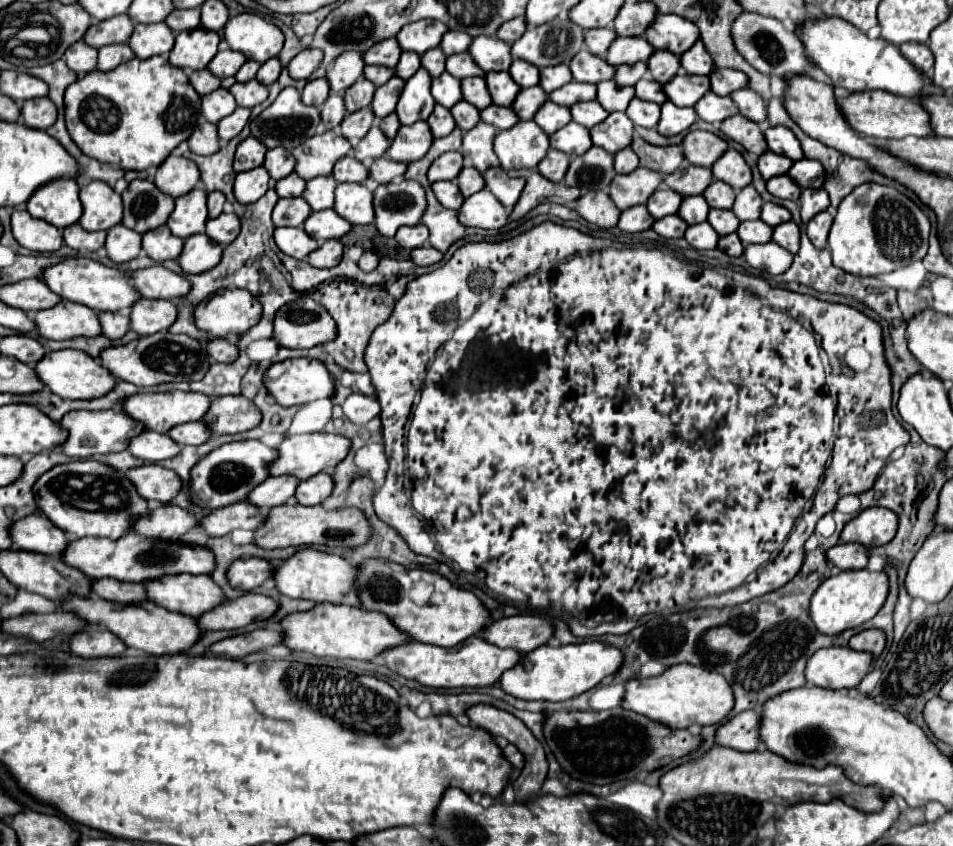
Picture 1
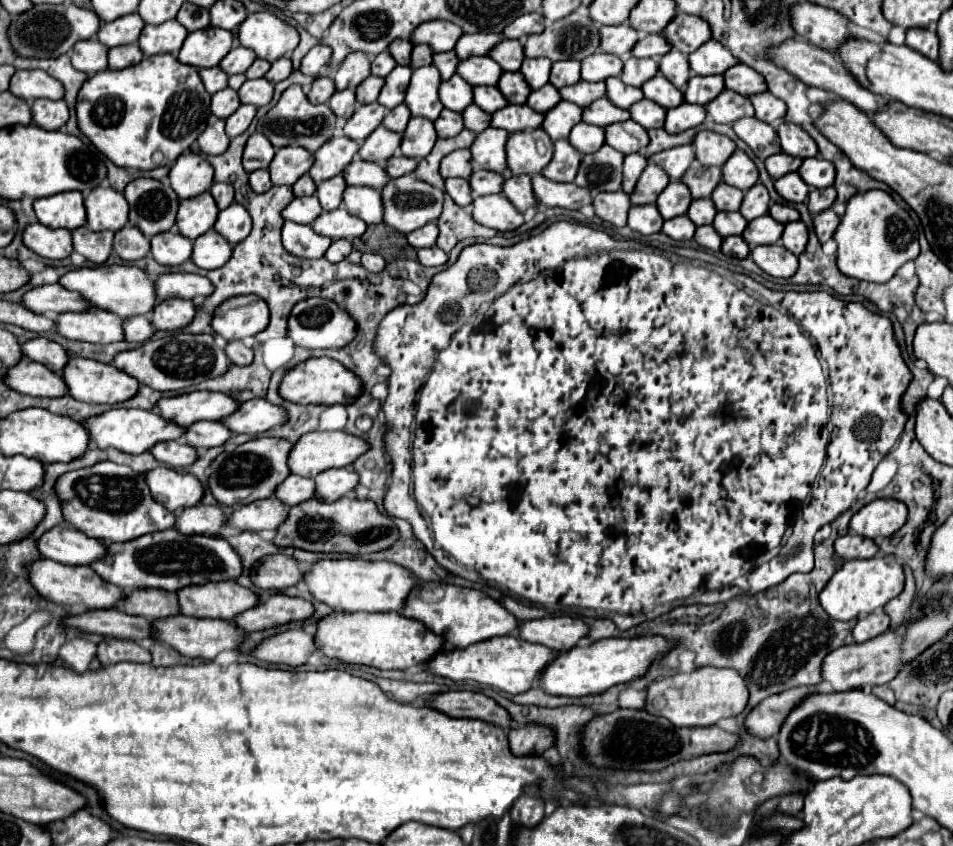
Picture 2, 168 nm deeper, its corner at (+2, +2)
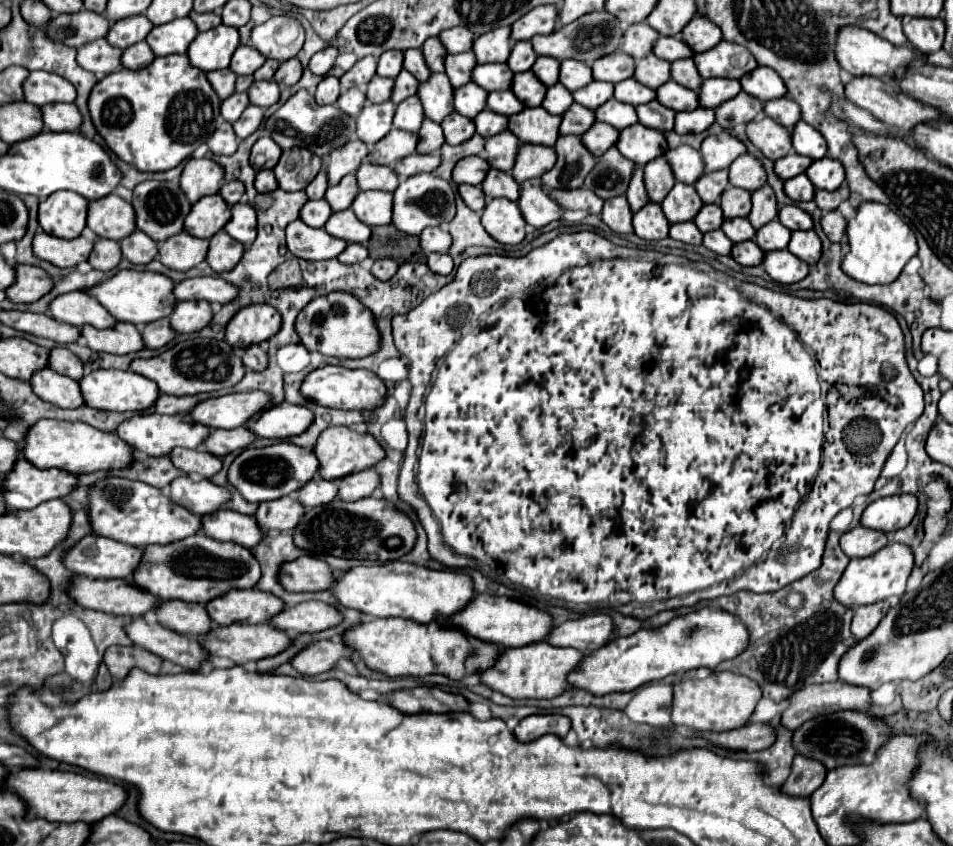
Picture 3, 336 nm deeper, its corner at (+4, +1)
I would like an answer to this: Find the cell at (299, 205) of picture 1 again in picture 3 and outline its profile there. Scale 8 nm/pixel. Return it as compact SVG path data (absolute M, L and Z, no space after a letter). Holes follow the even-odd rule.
M325 199L319 201L307 201L305 207L301 209L301 219L305 223L309 223L309 227L323 227L327 223L327 219L331 217L331 207Z

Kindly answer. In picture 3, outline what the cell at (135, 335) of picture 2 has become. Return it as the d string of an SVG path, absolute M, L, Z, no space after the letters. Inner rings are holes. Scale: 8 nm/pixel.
M161 319L161 321L153 321L153 325L145 325L143 327L143 337L149 349L161 349L167 343L171 343L175 339L175 329L169 325L169 319Z

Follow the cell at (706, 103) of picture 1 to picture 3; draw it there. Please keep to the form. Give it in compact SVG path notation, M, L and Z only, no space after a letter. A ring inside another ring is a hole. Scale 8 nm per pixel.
M741 91L737 97L729 99L729 103L723 103L715 109L717 115L717 123L723 129L733 129L739 123L749 123L753 121L761 111L763 111L765 103L747 95L745 91Z

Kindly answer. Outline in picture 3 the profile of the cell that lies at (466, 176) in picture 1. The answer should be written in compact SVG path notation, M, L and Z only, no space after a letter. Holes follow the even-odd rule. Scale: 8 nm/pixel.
M489 169L481 187L483 187L483 193L487 195L487 199L505 197L509 201L517 201L519 189L521 189L511 173L505 173L505 171L499 171L499 169Z

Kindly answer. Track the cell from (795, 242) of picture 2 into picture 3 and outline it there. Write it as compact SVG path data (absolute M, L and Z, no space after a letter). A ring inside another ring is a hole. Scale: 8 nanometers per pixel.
M797 231L791 237L791 243L787 247L793 255L803 259L809 265L815 265L821 259L821 239L815 231Z

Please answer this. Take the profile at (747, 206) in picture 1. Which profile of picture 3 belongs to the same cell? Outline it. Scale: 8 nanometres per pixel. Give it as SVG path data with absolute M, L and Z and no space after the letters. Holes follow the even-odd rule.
M763 185L761 189L757 189L751 199L753 199L753 209L751 209L747 219L751 221L751 225L755 229L759 229L759 227L767 225L769 221L777 219L777 213L779 213L777 201L775 201L775 193L769 185Z

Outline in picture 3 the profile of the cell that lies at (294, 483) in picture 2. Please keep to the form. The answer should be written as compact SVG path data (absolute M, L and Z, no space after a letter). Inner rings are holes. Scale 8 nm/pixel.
M321 477L313 479L309 485L305 485L305 489L301 489L299 501L309 509L309 507L317 507L317 505L327 505L331 503L339 493L339 487L335 481L325 481Z

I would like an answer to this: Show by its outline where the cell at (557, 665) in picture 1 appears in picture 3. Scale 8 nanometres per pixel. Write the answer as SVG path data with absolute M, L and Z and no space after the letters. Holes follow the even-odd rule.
M703 607L655 629L639 629L629 637L615 637L609 645L587 655L573 673L569 673L571 687L583 687L595 695L613 691L635 691L637 687L659 681L667 675L691 671L699 667L713 670L719 663L741 655L749 647L749 631L737 615Z

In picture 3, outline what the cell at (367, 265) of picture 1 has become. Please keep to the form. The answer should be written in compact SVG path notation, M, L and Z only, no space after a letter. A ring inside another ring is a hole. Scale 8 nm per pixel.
M377 259L377 261L373 263L371 273L373 273L377 279L381 279L381 281L389 281L389 279L397 273L397 269L399 269L399 263L397 263L397 261L393 261L393 259Z

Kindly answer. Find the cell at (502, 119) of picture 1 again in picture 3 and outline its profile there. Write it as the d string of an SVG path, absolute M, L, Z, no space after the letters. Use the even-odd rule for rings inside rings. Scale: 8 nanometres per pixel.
M527 107L521 113L509 117L509 129L521 139L521 143L535 143L553 147L559 137L561 117L551 115L541 107Z

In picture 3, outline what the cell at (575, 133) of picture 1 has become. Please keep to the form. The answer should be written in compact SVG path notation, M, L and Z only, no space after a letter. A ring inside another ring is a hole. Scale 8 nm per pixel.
M599 121L583 135L585 147L591 149L595 157L601 157L607 149L611 149L617 143L617 139L619 139L619 129L607 123L599 123Z

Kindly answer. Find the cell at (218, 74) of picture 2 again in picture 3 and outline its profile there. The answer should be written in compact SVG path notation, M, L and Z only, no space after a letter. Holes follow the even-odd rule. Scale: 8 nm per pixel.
M219 69L219 71L209 71L207 73L209 83L213 85L213 89L217 91L217 95L221 99L227 99L235 93L235 79L237 75L231 69Z

